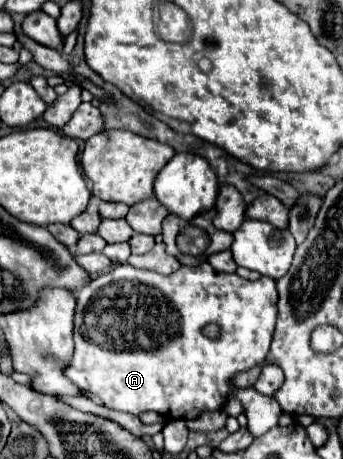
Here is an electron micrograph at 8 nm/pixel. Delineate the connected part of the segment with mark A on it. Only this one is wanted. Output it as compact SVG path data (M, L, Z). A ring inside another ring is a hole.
M207 262L201 266L181 266L169 276L153 270L141 270L131 264L119 264L111 272L101 274L79 290L73 322L75 352L71 362L63 368L63 374L79 388L99 396L107 408L135 416L153 410L169 420L197 418L201 410L221 408L229 396L237 394L245 406L249 432L253 436L263 436L273 426L277 426L281 408L273 404L271 396L257 396L253 388L233 392L229 378L263 362L269 352L275 320L277 290L275 280L269 280L267 276L251 282L237 274L217 272ZM209 322L221 324L219 340L211 340L201 334L201 328Z

